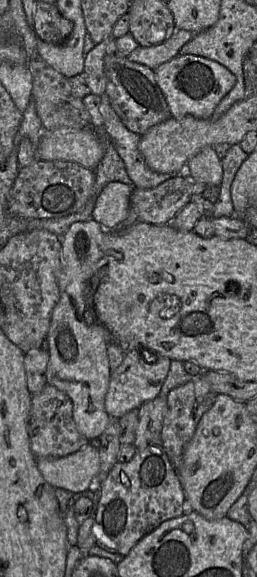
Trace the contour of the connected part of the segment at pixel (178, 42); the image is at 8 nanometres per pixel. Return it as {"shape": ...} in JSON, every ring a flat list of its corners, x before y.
{"shape":[[177,27,167,41,149,47,139,46,127,56,127,59,155,70,161,64,177,57,180,49,193,36,194,34,192,32]]}

